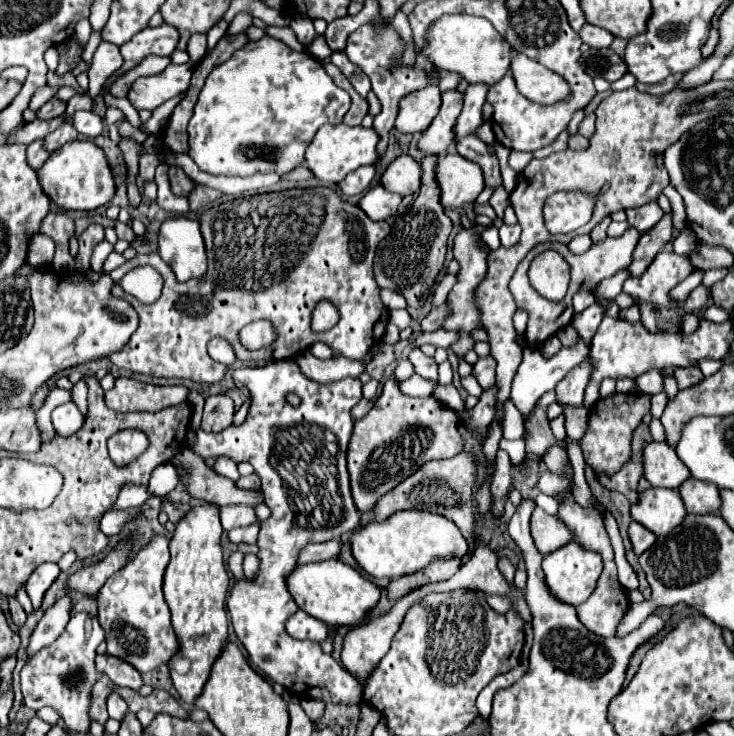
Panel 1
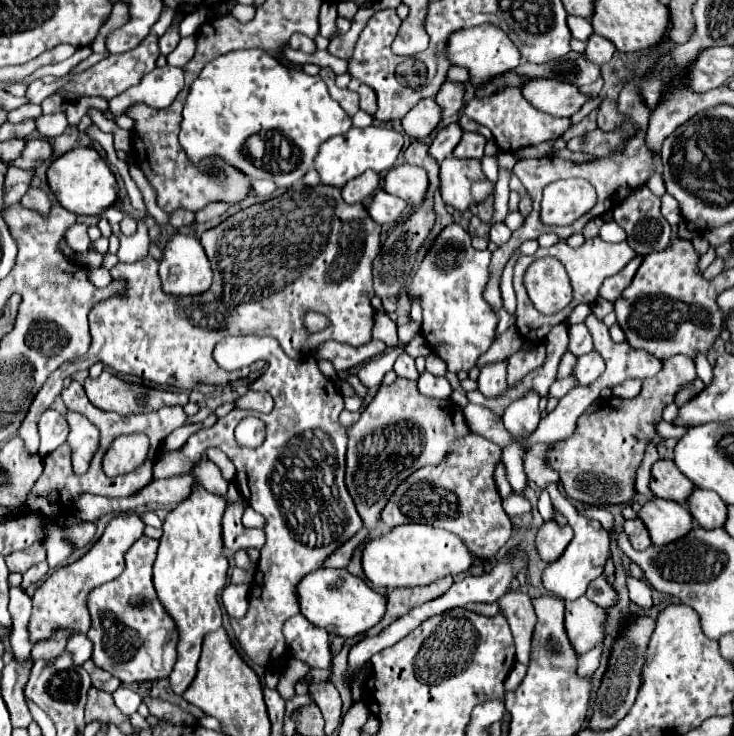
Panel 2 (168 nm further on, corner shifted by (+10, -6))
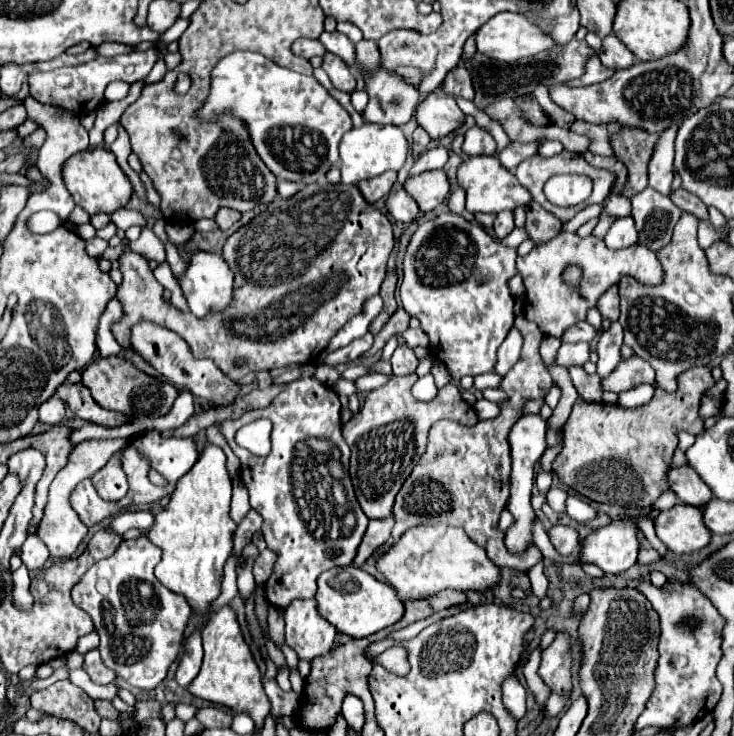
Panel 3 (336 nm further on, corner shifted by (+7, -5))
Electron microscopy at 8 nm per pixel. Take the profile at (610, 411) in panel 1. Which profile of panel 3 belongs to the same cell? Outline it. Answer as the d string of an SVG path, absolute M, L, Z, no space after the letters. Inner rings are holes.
M699 366L689 368L677 376L677 390L667 392L661 386L655 384L655 394L649 404L637 406L637 408L623 408L619 404L607 404L607 402L585 402L579 398L573 406L573 412L565 424L565 444L563 450L553 460L553 472L559 476L559 480L569 486L577 488L577 492L591 502L599 504L611 504L623 506L623 508L649 508L657 500L657 496L663 490L669 490L665 472L671 464L673 452L677 448L677 430L687 430L693 436L703 432L703 420L699 418L699 400L705 394L707 388L711 388L715 380L711 378L711 368Z

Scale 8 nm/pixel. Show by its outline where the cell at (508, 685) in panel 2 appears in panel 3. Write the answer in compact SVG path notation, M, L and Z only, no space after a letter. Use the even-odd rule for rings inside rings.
M507 676L503 682L503 702L505 708L519 720L525 714L525 686L519 682L517 676Z

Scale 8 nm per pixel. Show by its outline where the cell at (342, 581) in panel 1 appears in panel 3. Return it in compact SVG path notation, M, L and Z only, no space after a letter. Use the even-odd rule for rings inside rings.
M345 566L345 568L323 572L317 578L315 600L317 600L317 612L329 624L333 624L341 634L347 634L351 638L371 636L395 624L405 612L403 602L397 598L393 586L375 580L371 574L355 566Z

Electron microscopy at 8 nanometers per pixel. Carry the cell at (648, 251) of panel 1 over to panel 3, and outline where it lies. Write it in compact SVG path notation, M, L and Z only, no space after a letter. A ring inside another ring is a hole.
M617 284L611 286L599 300L597 300L597 308L599 312L603 314L603 318L609 318L609 320L617 320L617 314L619 314L619 294L617 294Z

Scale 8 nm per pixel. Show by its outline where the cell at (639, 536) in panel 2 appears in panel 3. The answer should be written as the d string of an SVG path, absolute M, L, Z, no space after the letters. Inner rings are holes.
M639 532L639 564L653 564L657 562L661 556L657 554L657 550L649 544L649 540Z

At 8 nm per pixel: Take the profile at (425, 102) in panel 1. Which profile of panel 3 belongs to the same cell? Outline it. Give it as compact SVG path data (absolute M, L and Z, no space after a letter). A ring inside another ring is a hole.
M429 94L415 110L417 124L433 138L443 138L463 124L463 112L459 110L455 98L443 94Z

